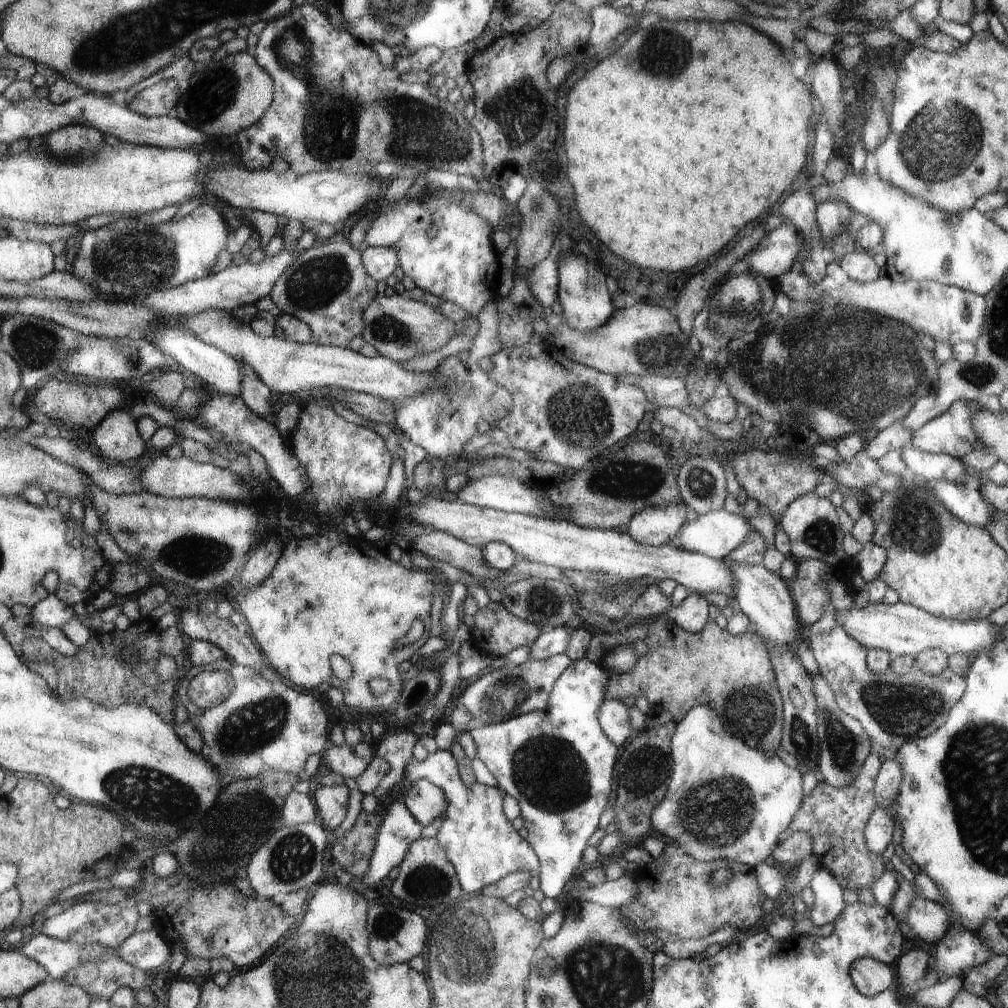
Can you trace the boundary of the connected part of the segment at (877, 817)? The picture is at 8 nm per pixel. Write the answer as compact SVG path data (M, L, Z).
M875 807L872 810L863 831L864 845L869 852L881 855L887 844L890 844L893 818L889 809Z

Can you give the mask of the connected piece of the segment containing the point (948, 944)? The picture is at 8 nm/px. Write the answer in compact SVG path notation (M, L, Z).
M949 927L947 933L936 944L935 954L929 957L926 970L927 984L956 976L961 979L974 966L984 963L993 953L990 953L975 932L967 929Z

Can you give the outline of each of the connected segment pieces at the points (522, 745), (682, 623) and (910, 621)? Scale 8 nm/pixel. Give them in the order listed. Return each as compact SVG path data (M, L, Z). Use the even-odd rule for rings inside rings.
M575 659L571 661L557 680L553 683L548 697L545 701L545 706L540 709L535 709L520 715L511 717L510 719L498 722L489 723L481 727L472 727L471 734L473 735L473 742L476 748L475 758L478 764L484 766L496 780L496 786L505 795L511 796L517 801L520 816L523 820L523 827L527 830L526 838L529 841L529 846L537 853L538 870L535 874L539 880L539 890L541 890L544 897L551 898L551 900L559 900L563 897L569 882L576 878L577 872L580 870L582 864L580 861L584 848L587 847L586 842L593 831L598 828L599 816L603 812L603 808L607 806L607 798L611 792L611 772L613 772L613 765L617 758L617 747L602 733L596 714L601 703L606 699L606 686L608 685L609 673L601 667L598 662L592 663L587 660Z
M688 592L679 605L664 610L659 618L674 622L687 632L699 632L708 621L707 606L708 602L703 595Z
M899 600L890 605L880 601L867 603L863 607L857 607L852 601L842 613L835 610L834 619L837 626L867 650L883 649L890 654L891 659L899 655L914 657L919 651L930 648L941 649L947 656L963 652L971 658L977 651L990 647L1000 629L1000 626L985 619L959 621L936 617Z

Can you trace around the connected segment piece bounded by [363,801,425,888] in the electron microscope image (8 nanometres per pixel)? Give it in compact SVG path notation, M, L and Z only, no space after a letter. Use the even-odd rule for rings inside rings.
M395 801L385 812L384 824L374 850L373 864L363 878L367 886L374 888L379 880L399 866L409 849L423 836L425 826L410 813L403 801Z

